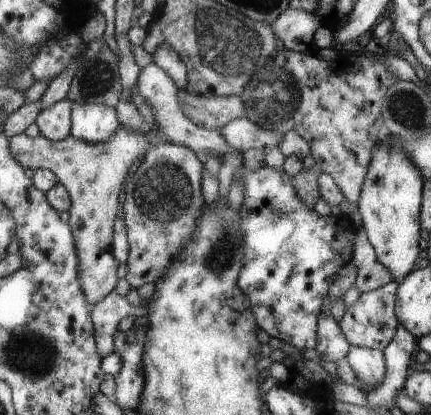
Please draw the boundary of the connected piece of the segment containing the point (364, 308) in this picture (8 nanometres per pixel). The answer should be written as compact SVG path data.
M390 280L378 289L362 292L357 301L343 311L337 324L343 330L344 337L351 346L382 351L391 342L392 336L400 324L393 308L398 284L396 280Z

